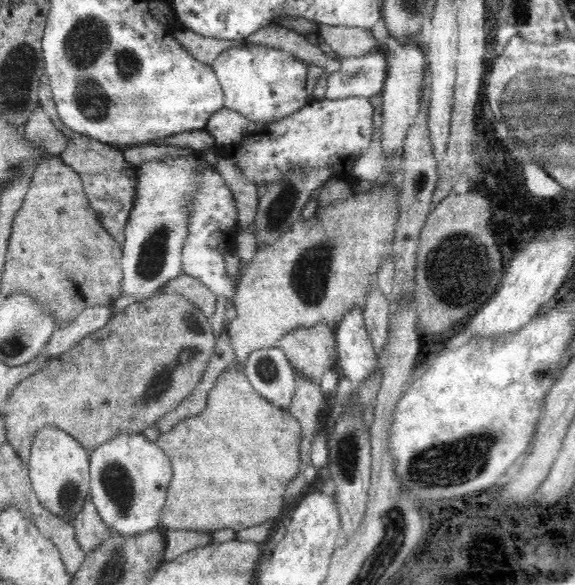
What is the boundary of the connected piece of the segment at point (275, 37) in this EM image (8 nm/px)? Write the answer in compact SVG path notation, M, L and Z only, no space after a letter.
M278 24L262 27L248 37L248 43L262 44L266 47L291 53L307 65L317 65L317 67L327 69L328 74L341 68L341 62L326 56L321 46L314 46L306 40L305 36Z

